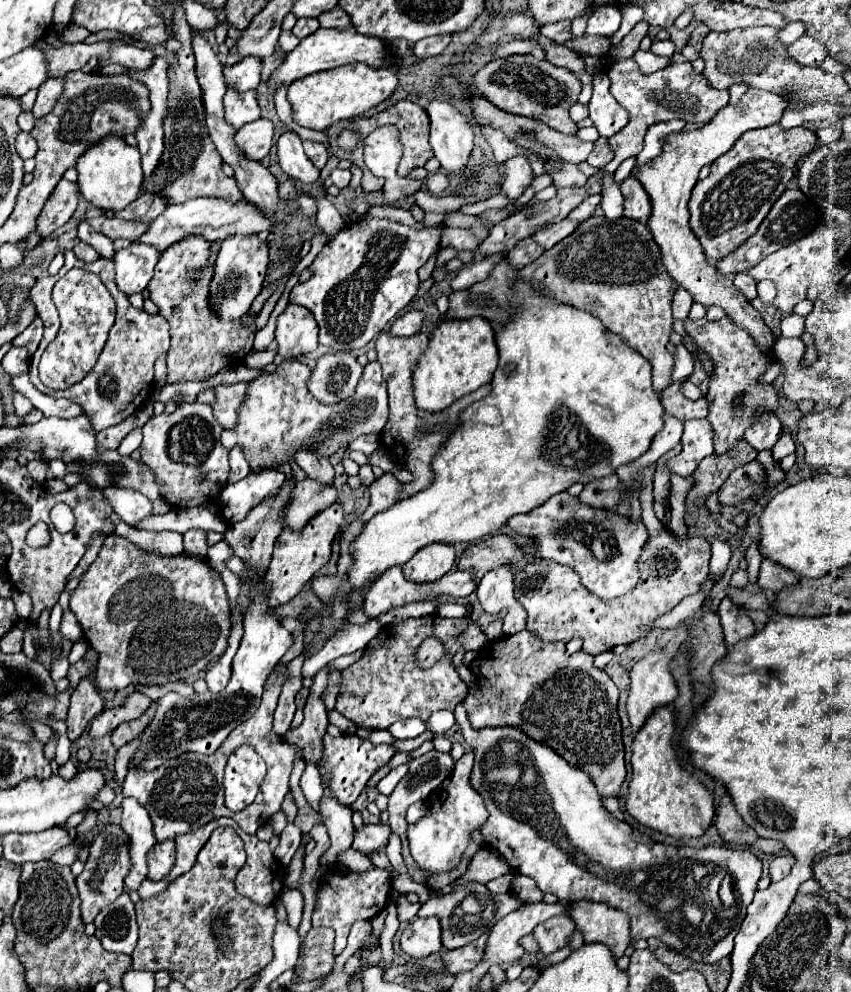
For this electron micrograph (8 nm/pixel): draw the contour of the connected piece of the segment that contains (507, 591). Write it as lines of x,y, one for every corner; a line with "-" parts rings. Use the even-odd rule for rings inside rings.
505,564
503,568
495,568
483,576
477,586
477,596
485,612
499,614
508,608
508,614
503,619
503,633
506,636
516,634
526,628
527,613
513,596
513,566
-
523,618
523,628
519,629
519,619

